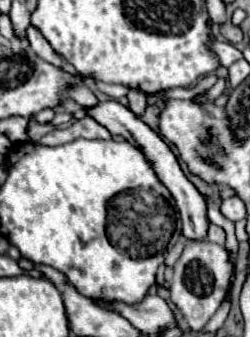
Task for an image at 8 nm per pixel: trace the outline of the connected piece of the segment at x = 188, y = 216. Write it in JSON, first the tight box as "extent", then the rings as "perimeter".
{"extent":[87,101,209,239],"perimeter":[[[115,101],[99,103],[97,107],[87,109],[87,111],[89,111],[89,115],[91,115],[97,123],[101,123],[111,135],[121,135],[121,137],[125,137],[131,145],[135,145],[137,149],[143,151],[143,155],[147,157],[147,161],[153,165],[153,171],[157,173],[157,179],[169,189],[169,193],[173,195],[173,199],[175,199],[175,203],[177,203],[177,209],[179,209],[179,213],[181,213],[183,235],[185,235],[187,239],[203,239],[203,237],[207,235],[207,225],[209,225],[209,221],[207,221],[207,217],[205,217],[205,209],[207,209],[205,199],[203,199],[203,195],[197,191],[197,187],[185,177],[185,173],[183,173],[183,169],[181,169],[177,157],[175,157],[173,151],[169,149],[169,145],[167,145],[145,121],[141,121],[129,107],[123,107],[123,105],[115,103]]]}

